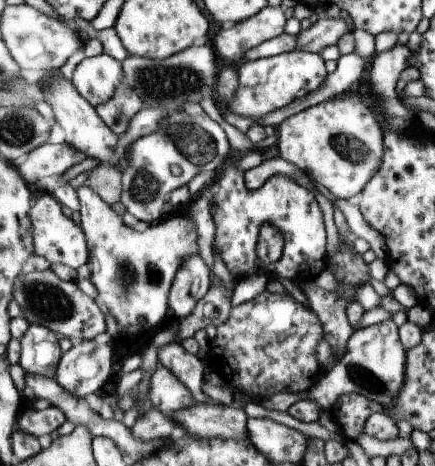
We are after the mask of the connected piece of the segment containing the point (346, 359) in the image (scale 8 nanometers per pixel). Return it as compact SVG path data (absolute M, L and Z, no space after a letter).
M391 319L367 326L367 328L359 328L353 330L351 337L347 340L344 347L343 357L326 372L325 377L321 377L318 384L311 388L309 392L292 394L292 393L278 393L273 397L261 398L258 400L261 406L266 409L286 412L287 408L300 399L310 399L315 401L321 409L327 409L337 401L339 396L354 392L367 398L368 400L377 402L381 407L387 409L391 407L391 402L397 397L397 394L404 386L404 375L406 370L405 350L402 348L401 342L398 338L398 328Z

